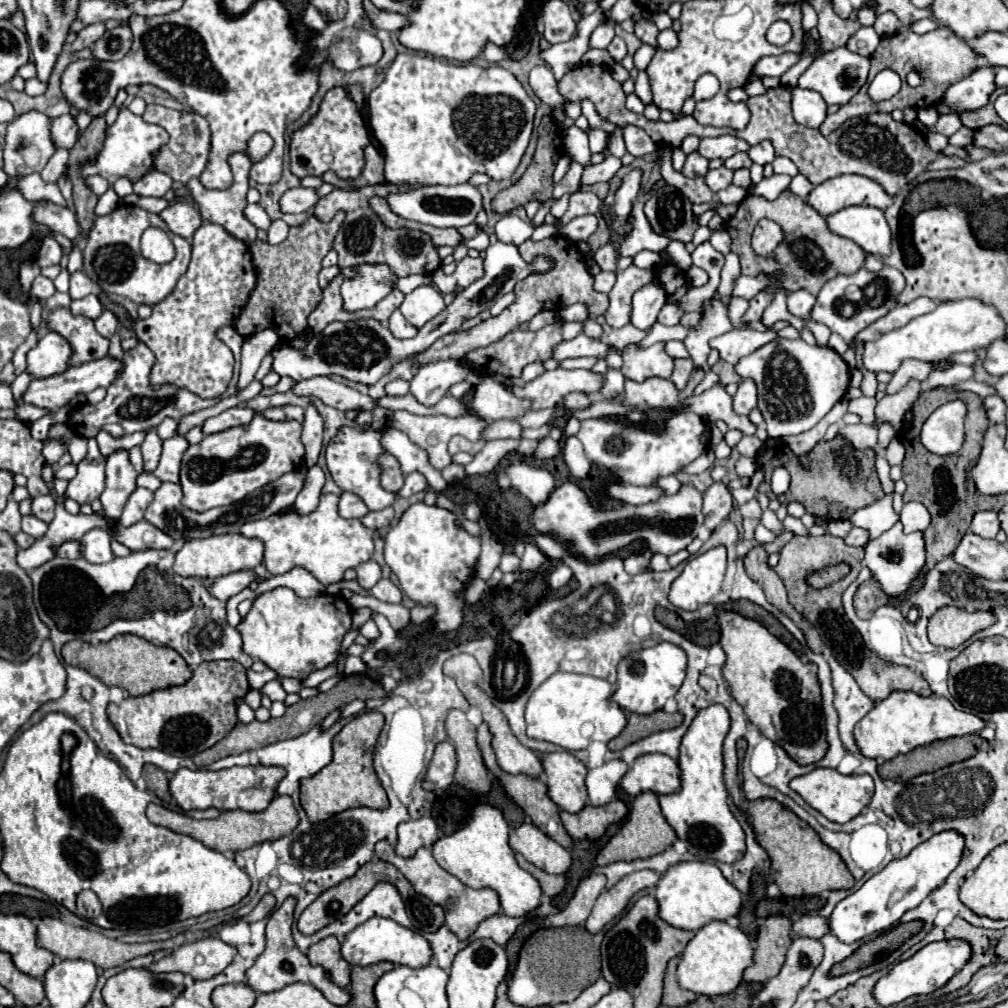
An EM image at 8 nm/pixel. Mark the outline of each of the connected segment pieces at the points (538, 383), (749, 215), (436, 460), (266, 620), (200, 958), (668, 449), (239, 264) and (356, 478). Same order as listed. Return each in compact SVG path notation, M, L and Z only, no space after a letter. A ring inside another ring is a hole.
M554 369L526 383L526 387L514 387L518 397L532 399L532 409L546 409L562 401L564 395L572 391L580 393L600 393L604 387L604 373L594 373L588 369Z
M784 191L774 201L766 201L762 197L748 195L738 205L736 215L732 219L728 219L726 227L728 227L728 233L732 237L732 253L736 253L740 257L742 275L750 275L750 277L756 277L760 273L770 275L772 271L776 271L776 267L780 267L786 273L786 277L784 277L786 291L806 289L808 293L818 295L818 291L824 287L824 283L828 283L836 275L854 275L866 261L866 253L862 251L860 245L856 245L850 239L834 235L828 229L826 219L822 215L818 215L810 205L806 205L804 199L796 197L790 191ZM764 217L776 221L786 233L784 243L780 243L780 247L776 249L776 261L766 261L764 257L758 257L750 249L752 231L754 231L756 223Z
M396 411L394 413L394 419L392 419L392 427L404 431L410 441L418 447L422 447L424 451L428 451L430 455L430 465L436 467L436 469L444 469L452 463L451 456L447 456L446 445L450 441L450 437L454 435L464 435L466 439L470 441L476 441L480 437L480 429L484 429L488 425L488 422L484 419L477 417L462 417L462 419L452 419L452 417L446 417L446 415L430 415L430 417L420 417L420 415L412 415L408 411Z
M278 587L256 597L238 631L244 641L244 651L252 659L264 661L282 677L304 679L310 671L324 669L338 659L342 637L350 627L352 607L342 595L322 593L304 599L288 587Z
M206 937L174 949L168 957L154 963L150 971L152 973L180 971L192 975L194 979L212 979L232 963L236 953L238 953L236 947L220 939Z
M686 411L672 415L660 433L648 431L644 427L634 427L614 417L602 417L602 419L582 421L582 427L576 437L582 441L586 457L596 465L610 469L614 475L618 475L620 481L630 485L652 487L656 485L658 477L678 473L682 467L690 465L704 453L706 447L700 443L704 427L706 421L702 417Z
M204 223L194 233L188 271L178 279L174 291L152 307L152 315L136 323L136 337L156 355L150 385L154 389L164 385L182 387L204 399L222 397L232 379L234 357L230 349L216 339L216 331L238 319L254 285L256 271L248 247L224 227Z
M340 427L336 437L330 439L326 447L326 465L334 479L334 483L348 493L358 495L370 511L378 511L384 507L390 507L394 503L394 493L388 493L380 487L380 473L382 467L378 463L380 455L384 455L382 447L382 431L374 429L354 429L354 427Z

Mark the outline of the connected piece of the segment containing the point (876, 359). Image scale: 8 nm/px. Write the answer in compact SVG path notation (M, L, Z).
M978 299L942 301L932 313L912 319L908 325L882 335L876 341L864 345L864 367L868 371L894 373L902 361L944 361L954 353L976 351L990 347L992 341L1006 339L1006 323L994 305L986 305Z

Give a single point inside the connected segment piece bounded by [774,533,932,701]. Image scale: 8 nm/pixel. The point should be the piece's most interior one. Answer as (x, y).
(800, 557)

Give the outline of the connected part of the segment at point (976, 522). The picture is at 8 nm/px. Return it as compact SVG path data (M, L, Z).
M994 511L976 513L972 519L972 525L970 525L970 531L984 537L984 539L996 539L996 535L1000 531L998 513L994 513Z

